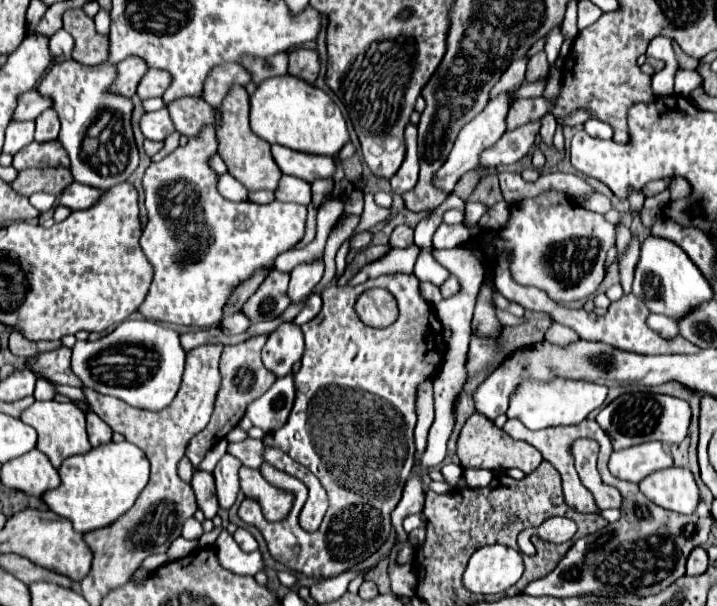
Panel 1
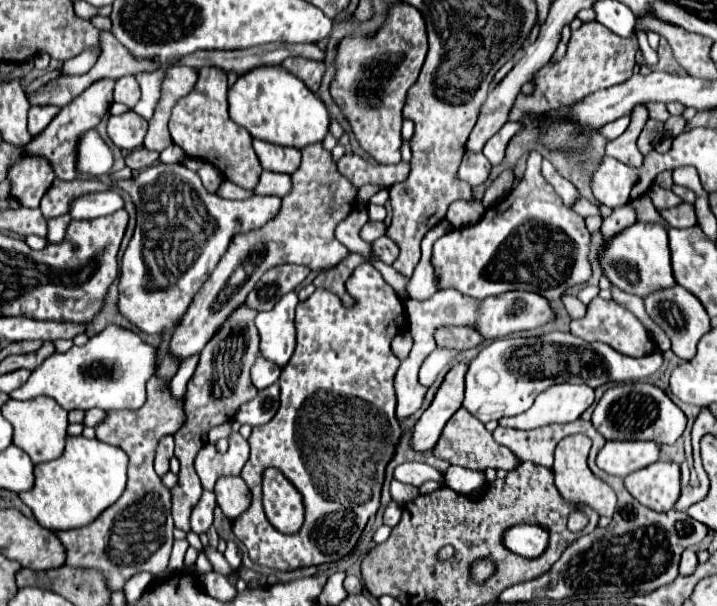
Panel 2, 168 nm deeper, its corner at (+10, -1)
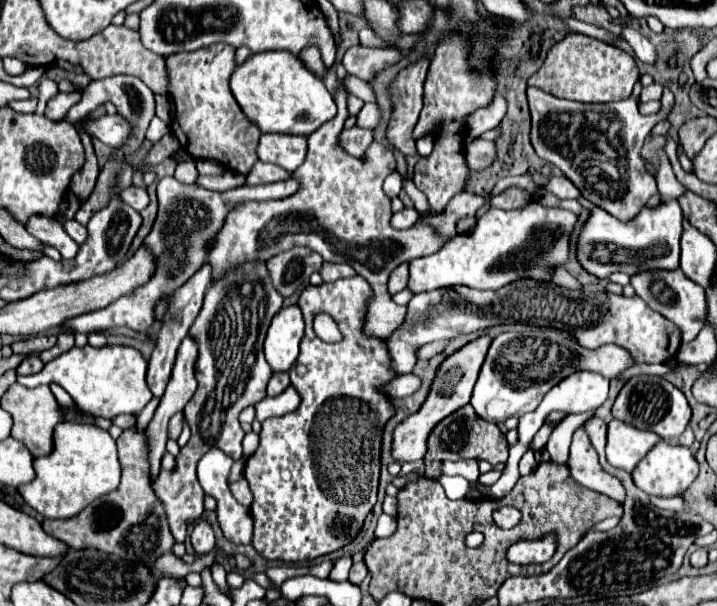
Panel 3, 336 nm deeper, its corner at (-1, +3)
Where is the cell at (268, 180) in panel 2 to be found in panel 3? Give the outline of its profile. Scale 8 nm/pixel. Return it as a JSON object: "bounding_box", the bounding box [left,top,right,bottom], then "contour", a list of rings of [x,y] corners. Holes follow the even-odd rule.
{"bounding_box":[245,161,289,185],"contour":[[[255,161],[255,165],[251,167],[251,171],[245,175],[245,183],[247,185],[263,185],[263,183],[275,183],[275,181],[283,181],[287,179],[289,173],[277,165],[271,163],[263,163],[263,161]]]}

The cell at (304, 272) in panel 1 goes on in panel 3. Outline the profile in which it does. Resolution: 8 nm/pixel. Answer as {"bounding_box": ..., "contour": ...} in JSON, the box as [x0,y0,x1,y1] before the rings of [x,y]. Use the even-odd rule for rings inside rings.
{"bounding_box":[263,305,303,373],"contour":[[[297,305],[285,307],[273,317],[263,345],[265,359],[271,365],[273,373],[289,371],[291,365],[295,365],[303,327],[303,317]]]}

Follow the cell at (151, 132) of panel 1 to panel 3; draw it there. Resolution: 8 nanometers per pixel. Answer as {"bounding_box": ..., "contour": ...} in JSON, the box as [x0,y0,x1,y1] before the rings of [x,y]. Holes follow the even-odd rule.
{"bounding_box":[83,115,131,147],"contour":[[[103,115],[97,119],[85,119],[83,121],[83,129],[89,137],[95,137],[111,147],[119,147],[123,145],[129,135],[131,135],[131,127],[127,125],[127,121],[119,115]]]}

